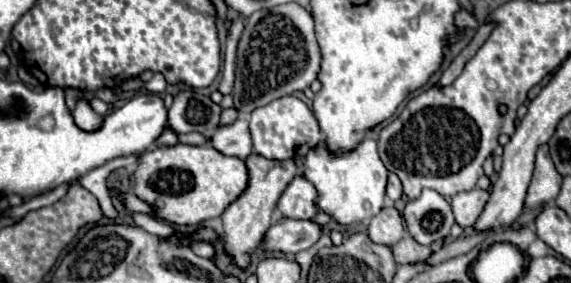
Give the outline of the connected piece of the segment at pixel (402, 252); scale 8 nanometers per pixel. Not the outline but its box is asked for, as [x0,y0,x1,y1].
[392,236,432,264]

